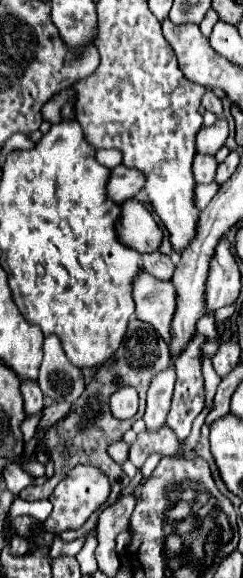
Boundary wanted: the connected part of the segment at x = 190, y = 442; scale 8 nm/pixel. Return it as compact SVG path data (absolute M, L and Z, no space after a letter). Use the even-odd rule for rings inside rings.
M213 404L211 406L207 406L197 418L195 418L195 422L193 422L192 430L190 435L185 440L185 445L183 447L183 454L188 454L193 451L195 446L198 444L201 437L201 428L205 424L205 418L207 416L207 412L213 408Z

